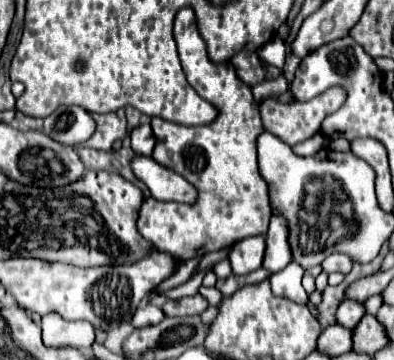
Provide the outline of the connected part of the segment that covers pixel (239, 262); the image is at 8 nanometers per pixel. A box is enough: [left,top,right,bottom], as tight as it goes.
[229,235,267,275]

